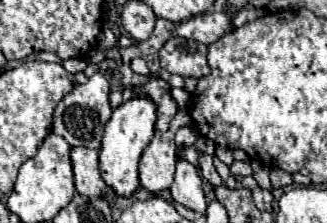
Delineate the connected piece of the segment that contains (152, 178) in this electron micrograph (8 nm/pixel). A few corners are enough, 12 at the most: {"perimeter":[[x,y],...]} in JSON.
{"perimeter":[[179,110],[155,131],[139,161],[145,191],[169,189],[177,163],[174,135],[191,116]]}

